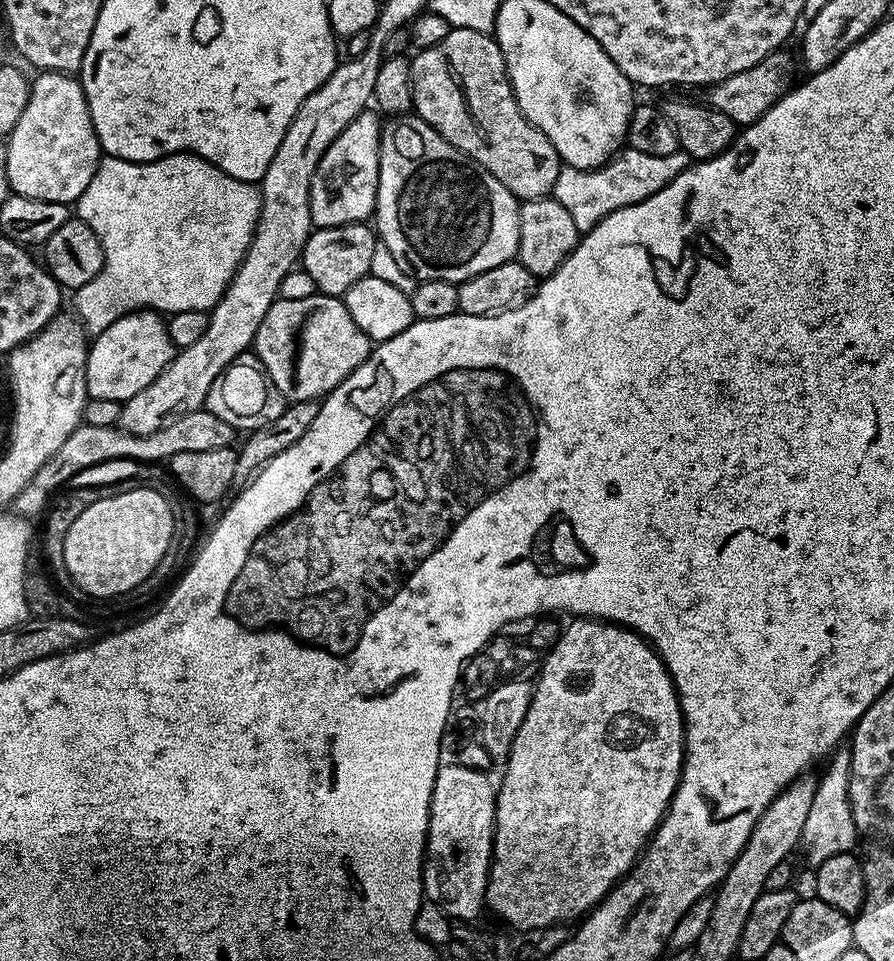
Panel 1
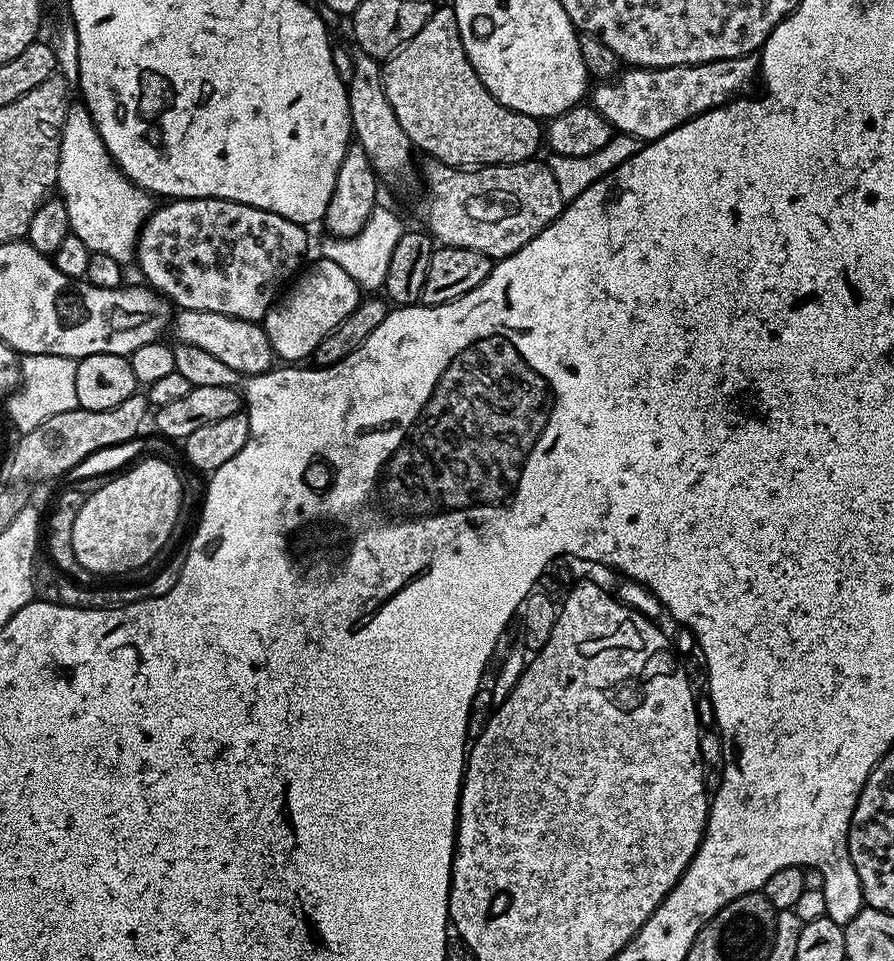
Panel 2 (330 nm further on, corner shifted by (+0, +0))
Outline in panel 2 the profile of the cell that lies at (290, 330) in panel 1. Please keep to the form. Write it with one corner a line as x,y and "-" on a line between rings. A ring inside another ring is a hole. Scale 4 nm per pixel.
182,310
176,315
172,328
176,330
177,341
204,350
206,354
214,354
218,362
226,362
226,366
230,366
233,374
240,375
241,372
241,377
247,378
262,374
273,367
274,353
267,334
259,323
206,310

